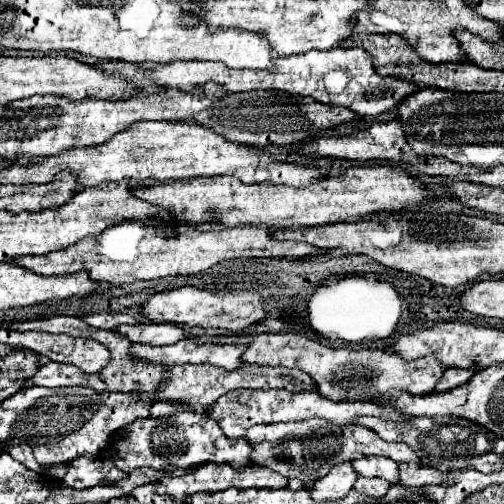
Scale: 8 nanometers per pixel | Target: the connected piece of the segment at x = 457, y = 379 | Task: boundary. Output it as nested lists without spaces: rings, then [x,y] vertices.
[[[447,368],[443,372],[443,376],[439,378],[439,382],[435,384],[433,392],[449,392],[449,390],[453,390],[453,388],[469,382],[473,374],[473,370],[469,370],[469,368],[465,368],[465,370],[463,368]]]

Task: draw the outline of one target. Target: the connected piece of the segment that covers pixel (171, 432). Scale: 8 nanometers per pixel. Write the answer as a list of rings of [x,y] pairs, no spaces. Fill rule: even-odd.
[[[177,412],[173,416],[165,418],[145,418],[137,420],[131,426],[117,430],[110,440],[108,451],[111,458],[119,459],[119,468],[133,472],[141,466],[151,466],[155,470],[175,470],[175,468],[187,468],[195,464],[215,462],[215,464],[231,464],[235,470],[245,470],[255,466],[251,460],[251,444],[247,438],[231,440],[223,434],[221,426],[213,422],[213,418],[199,412]]]

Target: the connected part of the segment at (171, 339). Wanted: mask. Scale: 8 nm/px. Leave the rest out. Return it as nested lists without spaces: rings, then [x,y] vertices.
[[[135,324],[135,326],[119,326],[121,334],[131,338],[131,342],[143,342],[143,344],[175,344],[179,340],[185,340],[189,334],[175,324]]]

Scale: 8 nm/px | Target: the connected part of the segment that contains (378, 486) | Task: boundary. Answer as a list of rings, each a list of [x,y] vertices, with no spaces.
[[[359,476],[353,488],[359,490],[361,494],[367,494],[367,496],[373,496],[373,498],[381,498],[383,494],[387,494],[389,486],[391,484],[383,482],[383,478],[363,478],[363,476]]]

